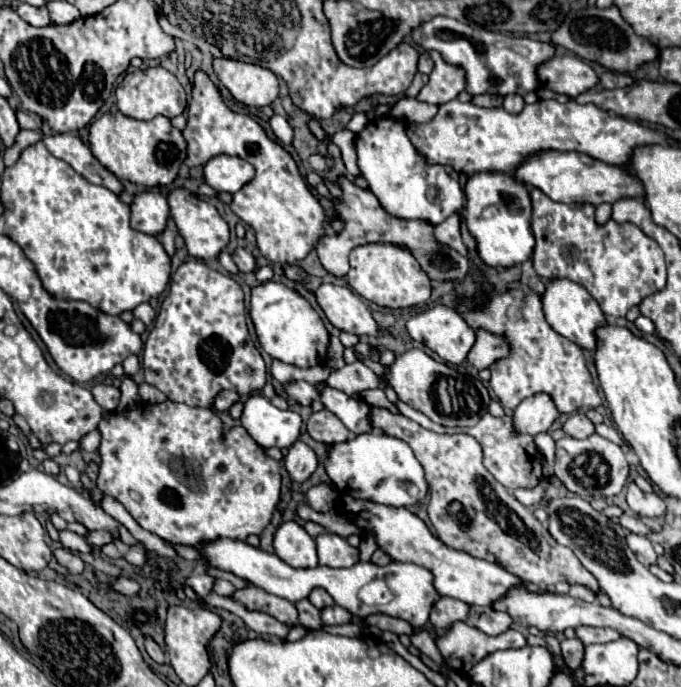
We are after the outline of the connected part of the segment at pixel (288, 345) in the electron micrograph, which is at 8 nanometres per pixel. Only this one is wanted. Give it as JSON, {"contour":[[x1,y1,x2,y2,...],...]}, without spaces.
{"contour":[[274,280,252,288,250,316,262,348,272,358,282,360,286,364,294,364,298,368,310,368,322,362,326,354,324,350,328,346,328,330,324,328,320,316,310,306,310,302,294,288]]}

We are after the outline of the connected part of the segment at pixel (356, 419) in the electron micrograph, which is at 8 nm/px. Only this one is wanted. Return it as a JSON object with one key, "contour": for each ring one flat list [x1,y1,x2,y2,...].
{"contour":[[322,386,320,388,320,402,324,404,326,410,336,414,350,432,362,434,362,432,372,430,372,426,366,422,366,410,370,410,370,406,364,400,350,398,336,388]]}

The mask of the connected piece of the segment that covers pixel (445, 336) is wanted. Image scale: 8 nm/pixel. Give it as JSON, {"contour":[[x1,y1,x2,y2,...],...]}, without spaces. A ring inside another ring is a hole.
{"contour":[[434,306,410,318,406,328,416,342,426,344,432,352,450,364,464,362,474,344,474,330,458,312,446,306]]}

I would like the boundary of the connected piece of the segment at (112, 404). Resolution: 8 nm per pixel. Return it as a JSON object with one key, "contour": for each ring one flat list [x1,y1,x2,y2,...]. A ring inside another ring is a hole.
{"contour":[[96,384,92,388,92,394,96,398,96,402,106,410,106,412,114,412,114,408,118,406,120,400,120,390,114,386,106,386,106,384]]}

